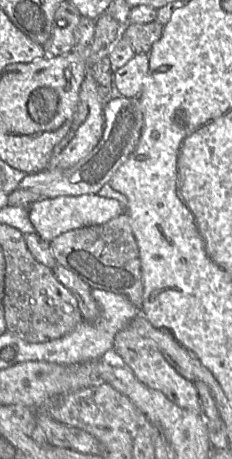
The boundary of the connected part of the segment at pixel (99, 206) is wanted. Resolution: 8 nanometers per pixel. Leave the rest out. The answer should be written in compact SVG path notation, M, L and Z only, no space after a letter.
M85 194L40 198L28 206L28 213L36 234L43 240L51 242L67 231L106 223L125 213L125 209L116 199L101 197L98 194Z

